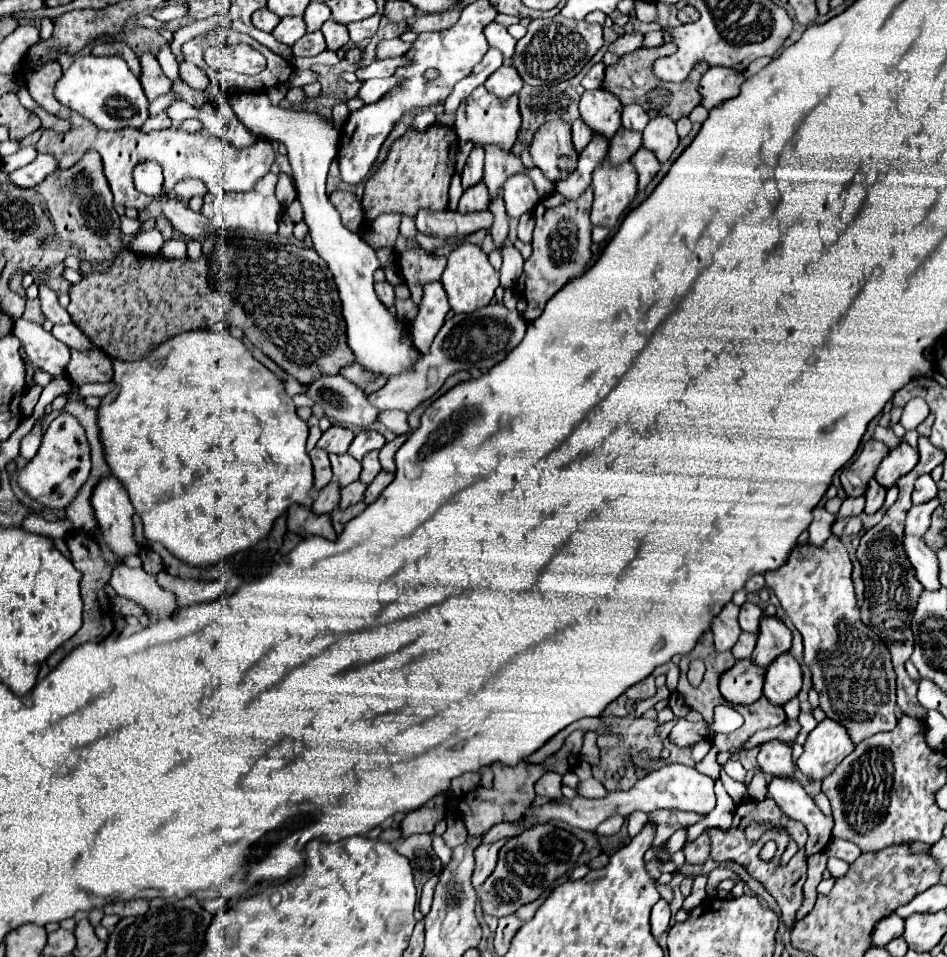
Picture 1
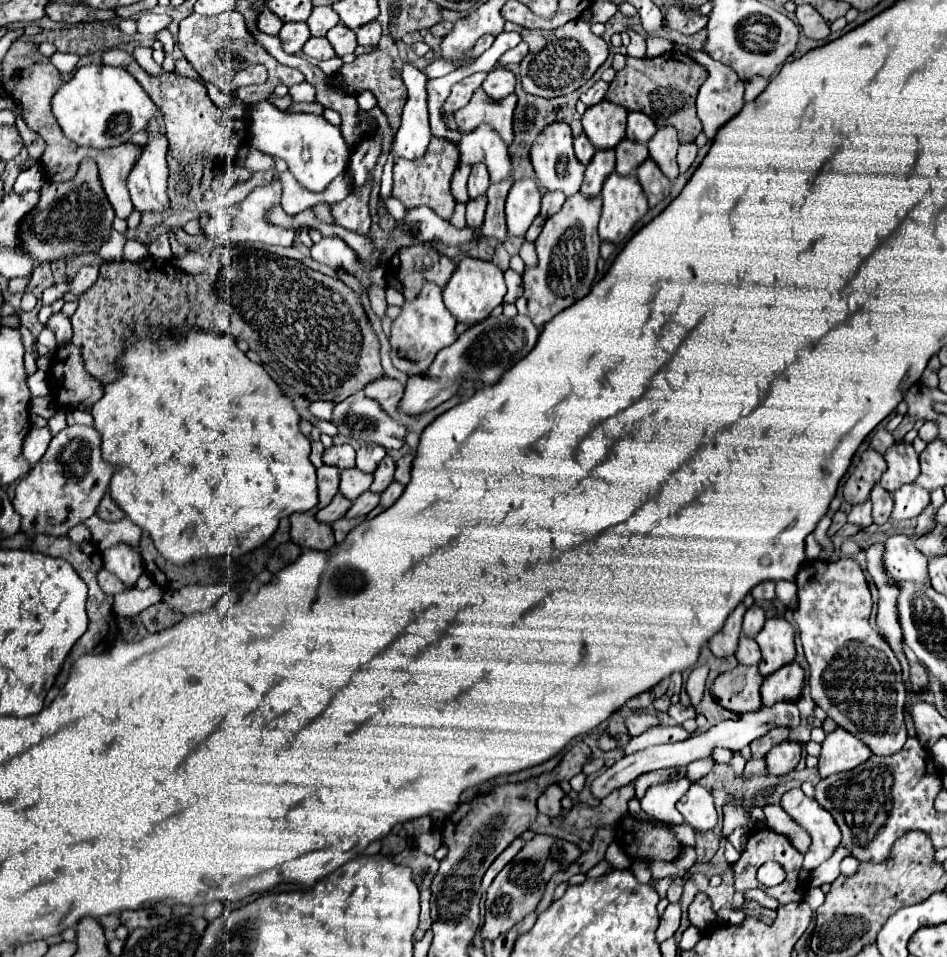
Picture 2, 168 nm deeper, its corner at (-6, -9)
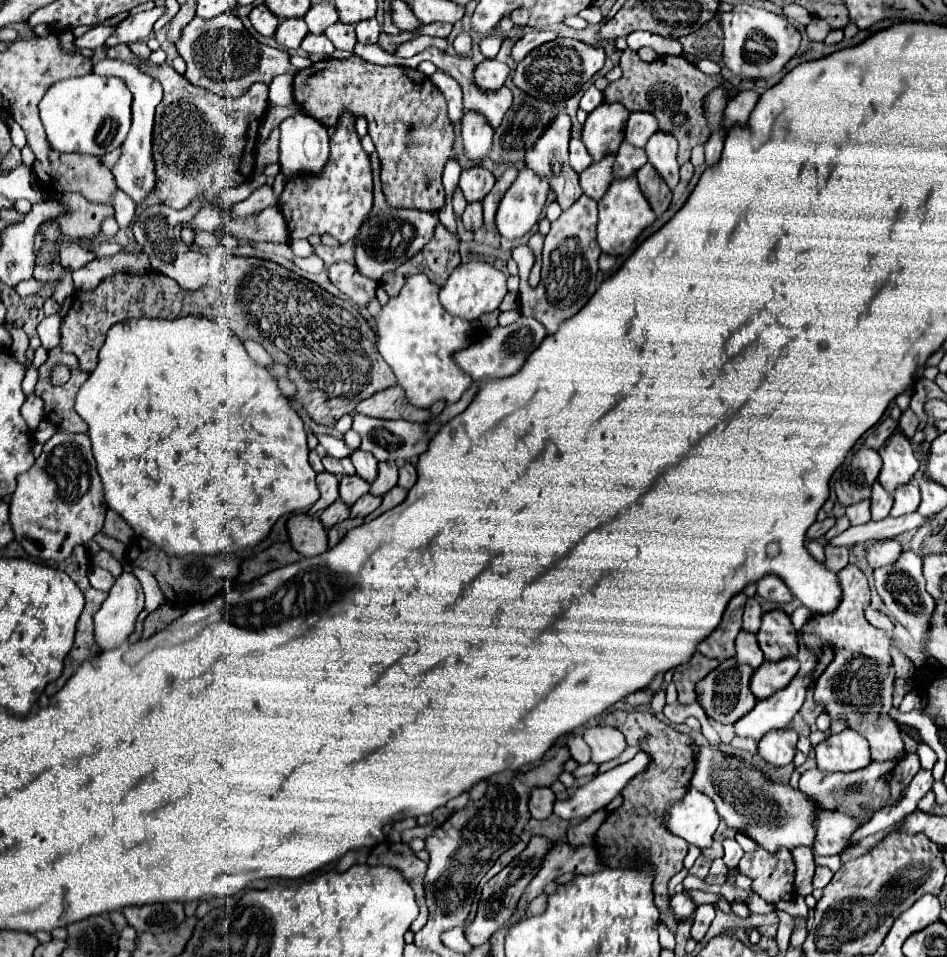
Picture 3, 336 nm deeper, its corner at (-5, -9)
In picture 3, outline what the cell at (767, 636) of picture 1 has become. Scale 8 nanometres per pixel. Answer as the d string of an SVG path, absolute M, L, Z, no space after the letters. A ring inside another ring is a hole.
M785 611L763 613L763 625L757 633L757 641L767 661L781 661L797 655L797 631Z

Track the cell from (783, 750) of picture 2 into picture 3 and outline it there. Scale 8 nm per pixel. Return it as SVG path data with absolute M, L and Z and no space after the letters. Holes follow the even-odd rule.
M779 729L777 733L767 733L759 741L759 757L773 767L785 767L793 763L797 753L799 735L793 729Z

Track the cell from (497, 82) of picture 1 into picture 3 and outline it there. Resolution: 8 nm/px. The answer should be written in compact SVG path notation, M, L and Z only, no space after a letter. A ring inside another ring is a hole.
M485 59L475 69L475 81L477 81L477 85L481 89L487 89L487 91L501 89L505 79L507 79L507 75L509 75L507 63L499 63L495 59Z

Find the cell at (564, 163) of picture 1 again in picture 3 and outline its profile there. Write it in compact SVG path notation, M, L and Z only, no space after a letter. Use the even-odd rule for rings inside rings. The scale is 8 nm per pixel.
M557 115L549 129L539 137L539 141L527 151L527 167L533 169L537 175L545 177L551 185L551 189L557 195L557 203L561 209L569 209L579 197L581 197L581 187L579 187L579 175L569 167L569 157L567 157L567 147L569 147L569 133L571 133L571 119L569 115Z

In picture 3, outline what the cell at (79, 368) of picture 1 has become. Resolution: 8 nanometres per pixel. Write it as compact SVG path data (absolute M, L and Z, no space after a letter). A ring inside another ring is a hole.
M59 347L51 349L49 359L39 367L39 383L35 387L35 395L45 401L45 417L69 433L87 431L87 423L81 421L81 417L75 413L75 395L87 377L89 375L85 371L75 369L75 357L63 353ZM57 365L67 365L73 369L71 379L61 387L55 387L51 383L51 371Z

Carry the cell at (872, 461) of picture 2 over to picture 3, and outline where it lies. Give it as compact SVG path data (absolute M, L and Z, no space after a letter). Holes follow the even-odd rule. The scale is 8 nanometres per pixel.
M861 447L851 463L841 473L835 493L841 505L853 505L871 497L871 487L881 471L881 457L877 451Z

